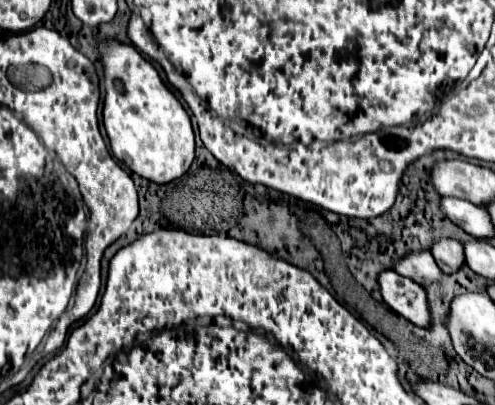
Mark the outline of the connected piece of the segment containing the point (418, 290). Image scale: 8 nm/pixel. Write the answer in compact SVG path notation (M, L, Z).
M385 270L379 276L379 286L381 286L381 296L385 300L385 304L401 314L403 318L407 318L409 322L427 328L429 326L429 310L427 310L427 298L425 298L425 290L405 278L399 276L393 270Z

